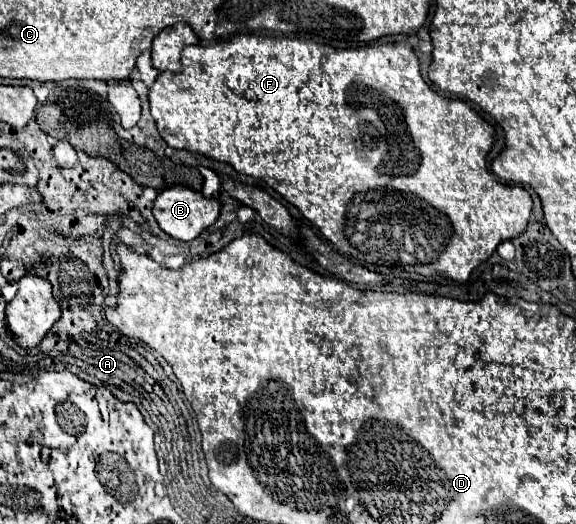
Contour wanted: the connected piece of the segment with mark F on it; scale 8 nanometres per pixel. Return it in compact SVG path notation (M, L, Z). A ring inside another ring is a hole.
M237 35L217 45L189 45L181 53L181 73L159 73L149 91L151 115L157 123L159 135L173 149L187 149L209 159L229 163L235 171L251 175L273 187L287 203L295 205L303 217L319 227L319 231L345 255L385 267L399 267L409 273L435 275L443 273L455 281L467 281L471 271L485 261L501 241L513 239L527 227L531 215L531 197L523 187L503 185L487 169L487 153L493 145L493 127L479 117L465 101L443 97L435 93L419 73L419 61L407 43L381 43L359 49L333 49L329 45L263 35Z

